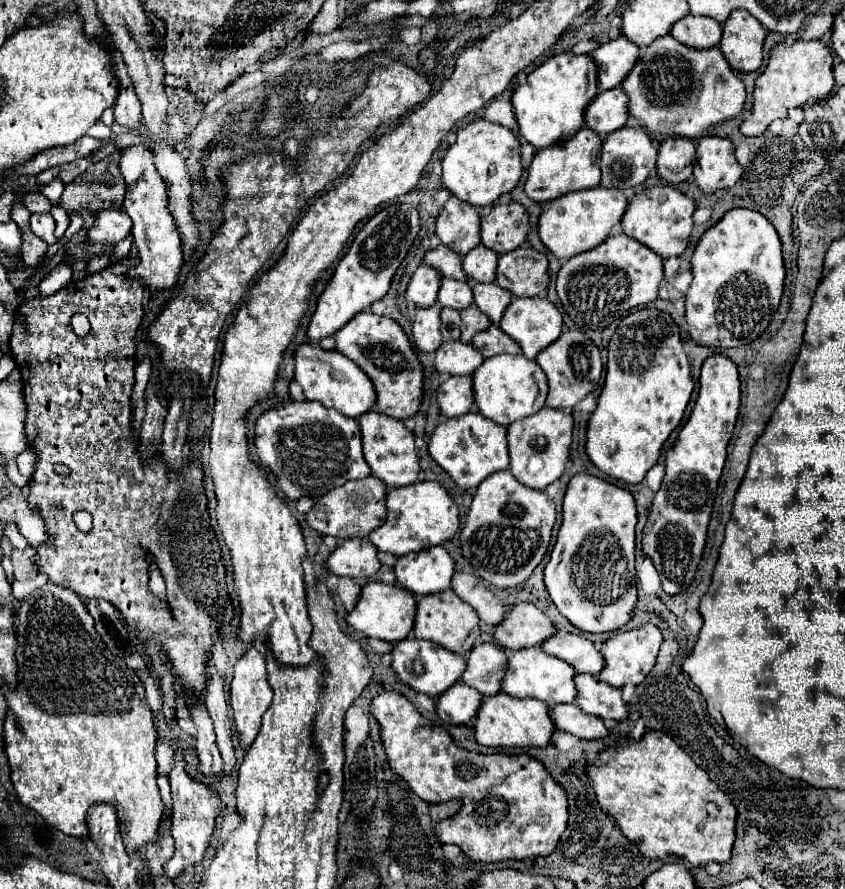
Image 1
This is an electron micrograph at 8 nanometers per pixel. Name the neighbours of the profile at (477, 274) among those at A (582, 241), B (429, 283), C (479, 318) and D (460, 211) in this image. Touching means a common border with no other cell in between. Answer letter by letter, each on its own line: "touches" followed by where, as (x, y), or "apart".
A: apart
B: apart
C: apart
D: touches (471, 249)

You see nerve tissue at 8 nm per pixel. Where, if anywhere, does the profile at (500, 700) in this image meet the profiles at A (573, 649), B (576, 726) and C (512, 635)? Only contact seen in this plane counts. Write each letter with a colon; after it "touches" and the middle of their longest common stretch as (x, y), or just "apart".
A: apart
B: touches (552, 718)
C: apart

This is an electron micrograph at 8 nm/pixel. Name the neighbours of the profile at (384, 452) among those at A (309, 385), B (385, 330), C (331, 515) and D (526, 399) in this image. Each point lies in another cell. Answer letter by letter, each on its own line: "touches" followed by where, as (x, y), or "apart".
A: touches (365, 413)
B: touches (387, 415)
C: touches (381, 480)
D: apart

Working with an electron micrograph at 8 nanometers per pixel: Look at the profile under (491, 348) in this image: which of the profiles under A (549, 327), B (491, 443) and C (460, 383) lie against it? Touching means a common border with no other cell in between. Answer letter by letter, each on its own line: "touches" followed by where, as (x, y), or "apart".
A: touches (511, 337)
B: apart
C: apart

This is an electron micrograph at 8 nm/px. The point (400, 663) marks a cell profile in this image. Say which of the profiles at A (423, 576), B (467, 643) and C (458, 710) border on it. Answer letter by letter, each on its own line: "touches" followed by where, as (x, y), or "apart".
A: apart
B: touches (439, 645)
C: touches (448, 688)

